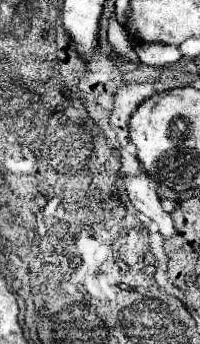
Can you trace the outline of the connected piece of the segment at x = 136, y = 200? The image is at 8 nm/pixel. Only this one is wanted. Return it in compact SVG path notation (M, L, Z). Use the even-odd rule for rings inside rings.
M124 176L122 186L128 192L130 202L142 214L146 214L154 224L158 224L158 232L162 236L174 236L174 224L168 212L162 210L160 198L154 190L150 190L150 180L146 176Z

